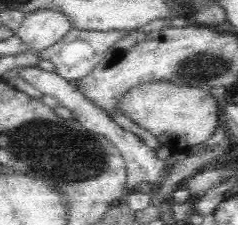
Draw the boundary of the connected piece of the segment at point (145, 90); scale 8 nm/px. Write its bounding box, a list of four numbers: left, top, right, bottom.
[120,81,222,156]

